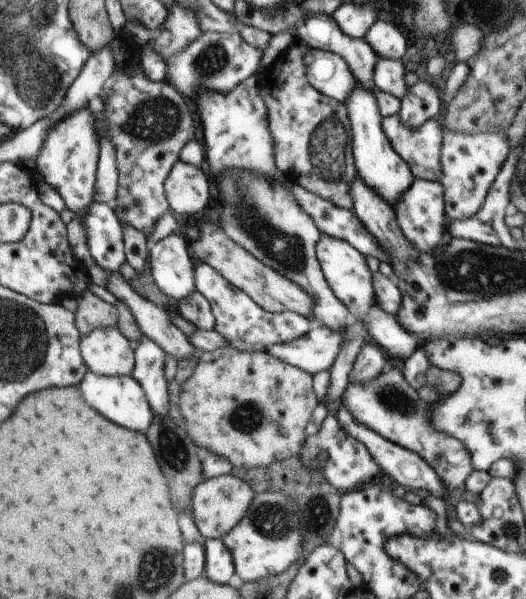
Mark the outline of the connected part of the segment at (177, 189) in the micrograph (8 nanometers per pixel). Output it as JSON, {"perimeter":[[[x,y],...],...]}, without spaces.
{"perimeter":[[[179,160],[164,183],[170,211],[197,214],[213,201],[214,189],[209,173]]]}

